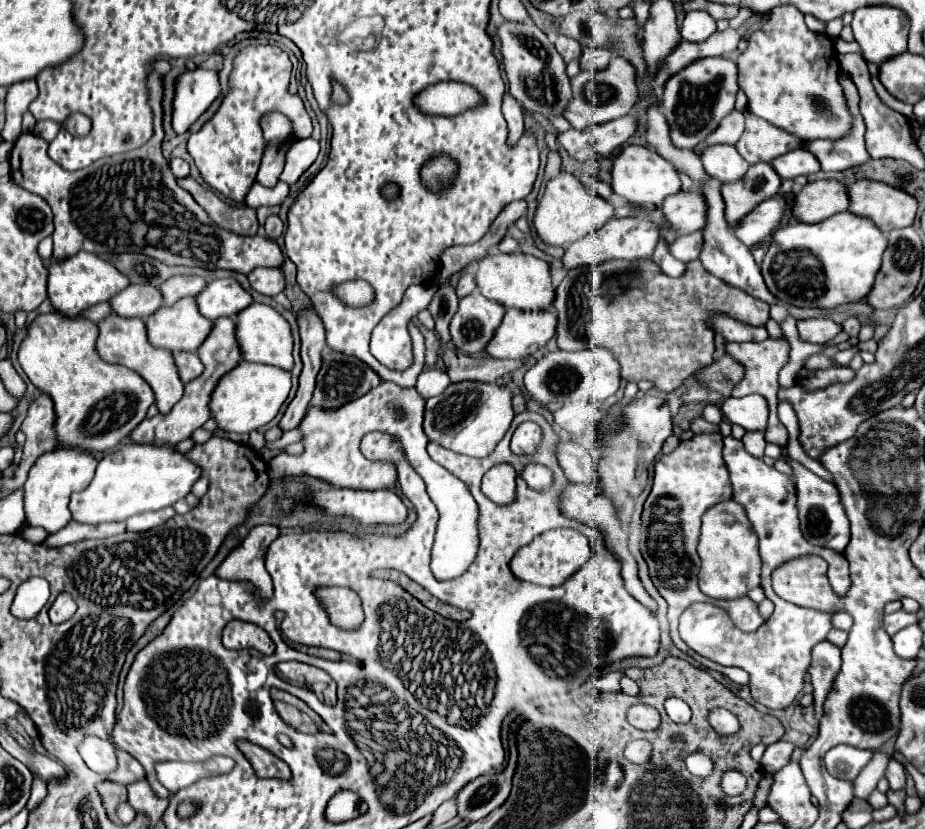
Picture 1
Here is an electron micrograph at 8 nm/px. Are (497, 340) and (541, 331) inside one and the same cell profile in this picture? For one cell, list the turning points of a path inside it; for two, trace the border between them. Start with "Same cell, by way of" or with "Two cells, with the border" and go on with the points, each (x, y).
Same cell, by way of (519, 334)

